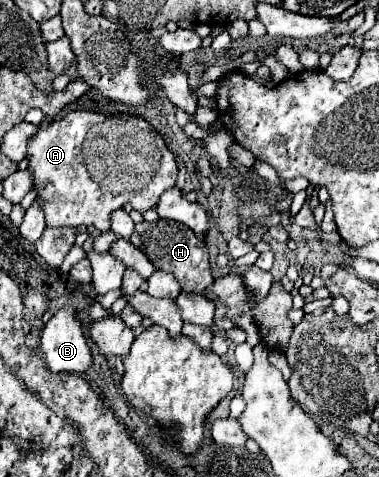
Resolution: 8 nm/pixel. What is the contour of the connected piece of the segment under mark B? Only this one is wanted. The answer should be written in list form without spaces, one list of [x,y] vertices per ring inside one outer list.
[[[62,306],[42,330],[42,352],[52,372],[84,372],[92,354],[76,310]]]

